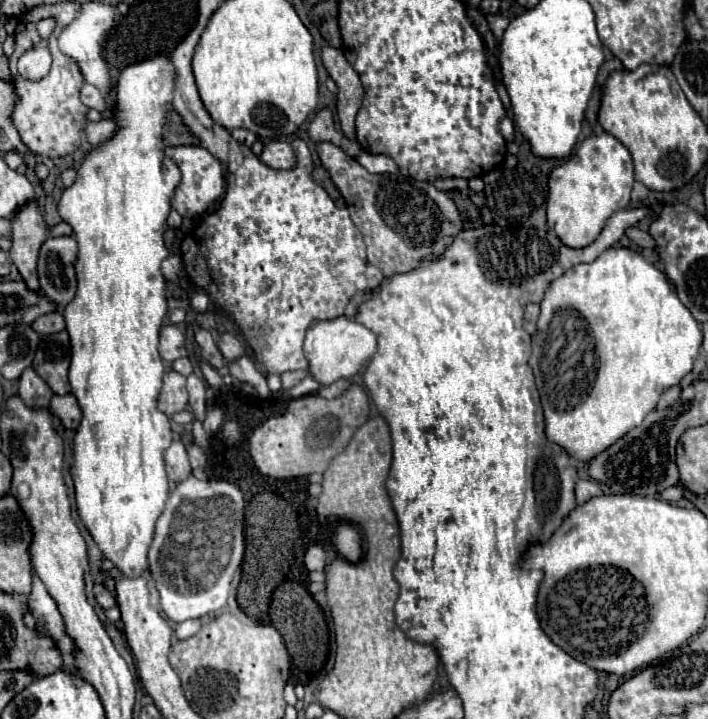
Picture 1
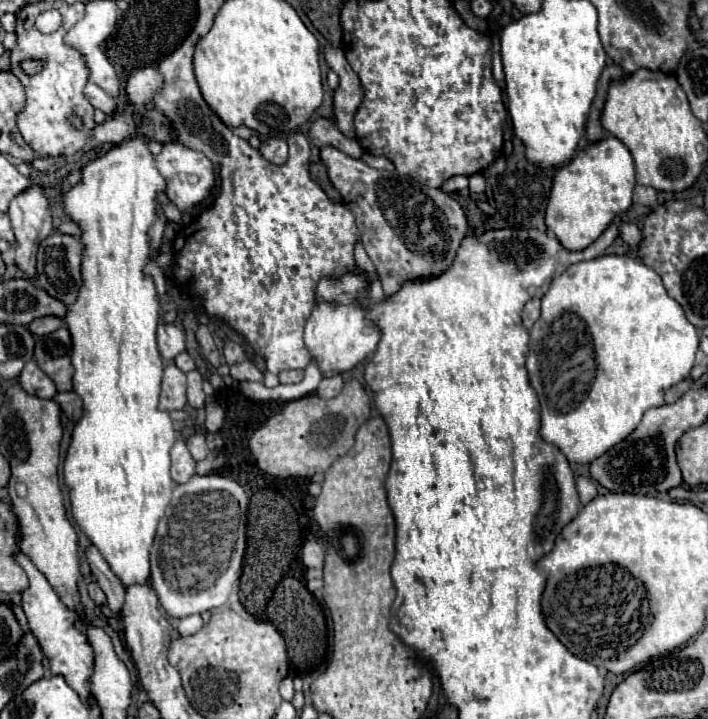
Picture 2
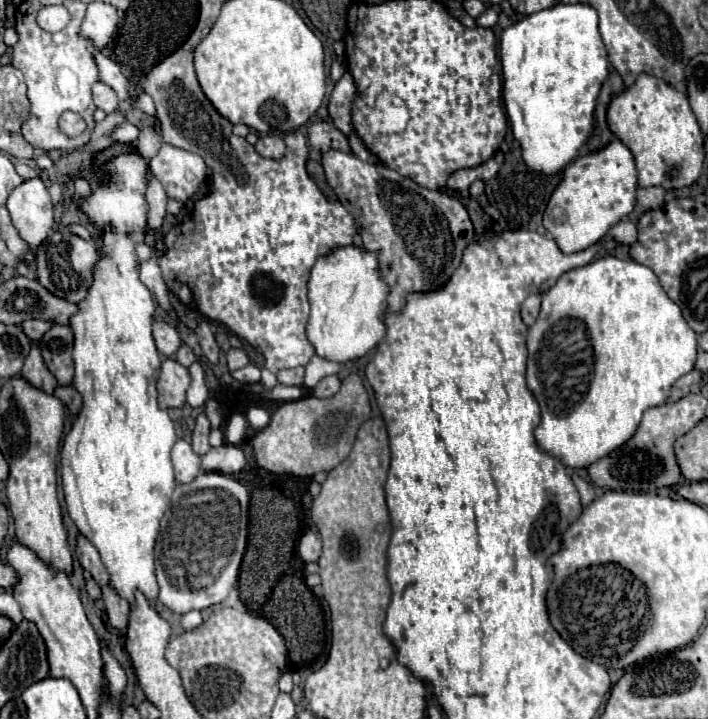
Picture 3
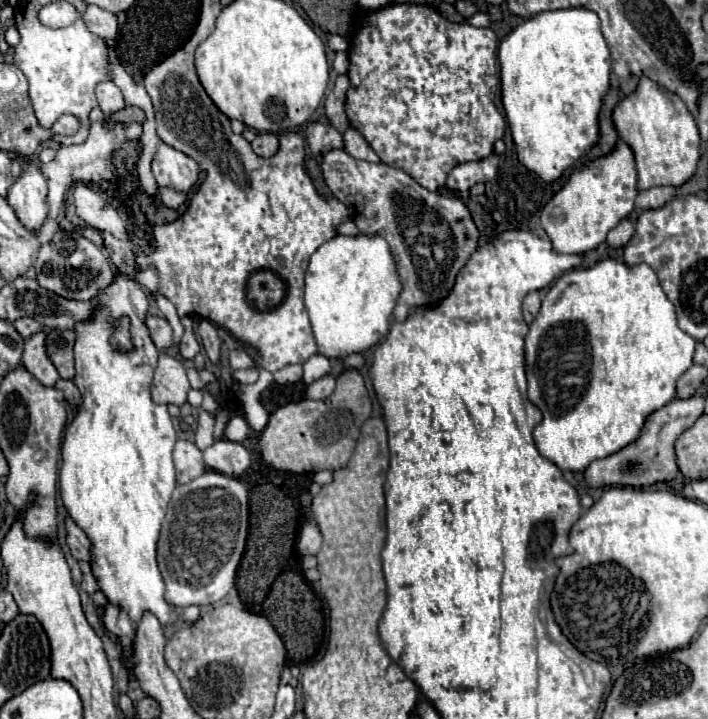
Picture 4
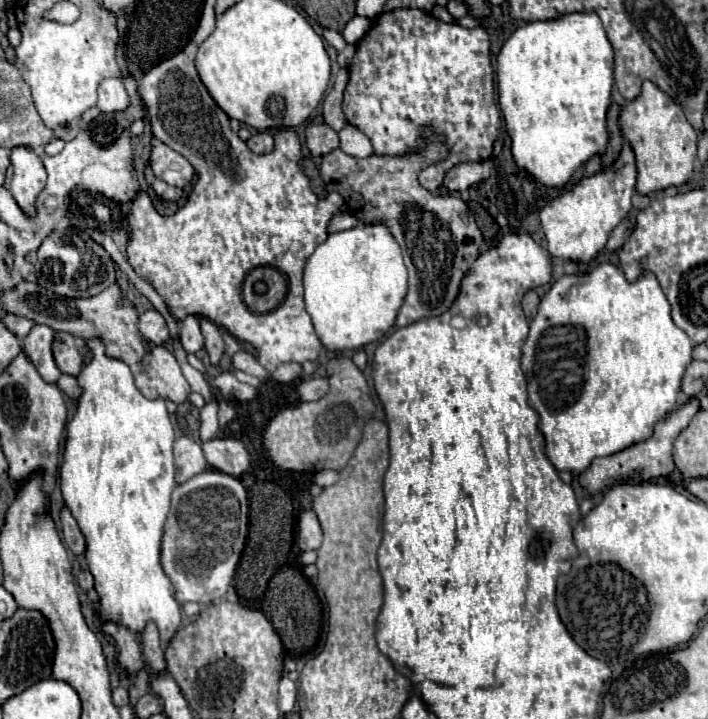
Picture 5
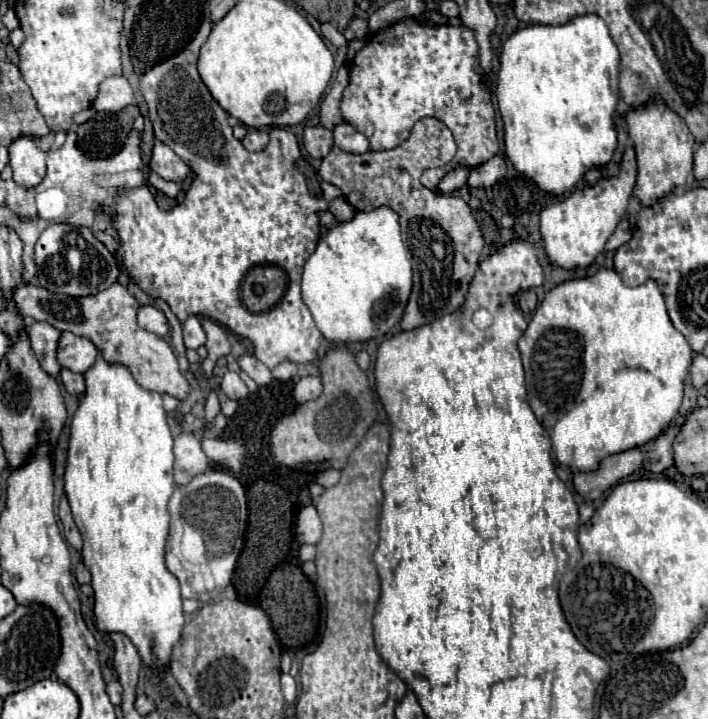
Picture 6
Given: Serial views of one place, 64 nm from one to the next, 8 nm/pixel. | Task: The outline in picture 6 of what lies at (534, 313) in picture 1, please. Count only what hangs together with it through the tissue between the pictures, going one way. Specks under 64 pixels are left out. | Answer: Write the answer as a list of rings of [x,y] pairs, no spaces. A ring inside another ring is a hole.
[[[526,290],[518,296],[518,306],[520,310],[524,312],[524,316],[532,316],[536,312],[536,306],[538,306],[538,298],[536,298],[536,292],[534,290]]]

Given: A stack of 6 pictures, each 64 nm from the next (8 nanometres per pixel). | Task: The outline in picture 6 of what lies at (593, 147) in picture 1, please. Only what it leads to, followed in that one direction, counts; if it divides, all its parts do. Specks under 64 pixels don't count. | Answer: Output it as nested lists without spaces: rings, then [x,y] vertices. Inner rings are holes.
[[[626,146],[620,172],[614,178],[602,178],[594,186],[574,190],[562,202],[556,202],[540,212],[540,234],[548,260],[562,268],[586,268],[604,250],[606,240],[616,230],[616,224],[628,210],[628,202],[636,184],[634,148]]]

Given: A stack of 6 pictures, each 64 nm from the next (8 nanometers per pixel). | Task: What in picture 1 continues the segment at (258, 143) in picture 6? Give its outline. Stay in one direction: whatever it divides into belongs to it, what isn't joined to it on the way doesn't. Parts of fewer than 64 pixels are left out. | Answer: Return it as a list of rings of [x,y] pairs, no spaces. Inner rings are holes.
[[[272,140],[264,146],[264,152],[260,156],[264,164],[268,164],[274,170],[292,170],[296,168],[296,156],[292,152],[292,146],[284,140]]]

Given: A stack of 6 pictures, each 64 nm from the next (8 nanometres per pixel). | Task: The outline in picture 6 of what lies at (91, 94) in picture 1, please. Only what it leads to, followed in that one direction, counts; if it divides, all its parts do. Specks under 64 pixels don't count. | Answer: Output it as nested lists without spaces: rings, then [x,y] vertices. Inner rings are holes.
[[[112,76],[100,84],[98,98],[92,106],[102,112],[120,112],[130,104],[134,104],[134,92],[128,80],[124,76]]]

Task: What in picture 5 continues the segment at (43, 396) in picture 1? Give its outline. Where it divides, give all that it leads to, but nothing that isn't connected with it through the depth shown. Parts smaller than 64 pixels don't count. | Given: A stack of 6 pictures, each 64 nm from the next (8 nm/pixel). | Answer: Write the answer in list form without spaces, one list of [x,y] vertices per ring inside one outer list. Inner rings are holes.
[[[34,326],[32,332],[22,340],[22,350],[28,356],[28,360],[36,366],[40,376],[54,384],[60,378],[60,370],[54,364],[52,358],[52,338],[54,330],[48,326]]]

